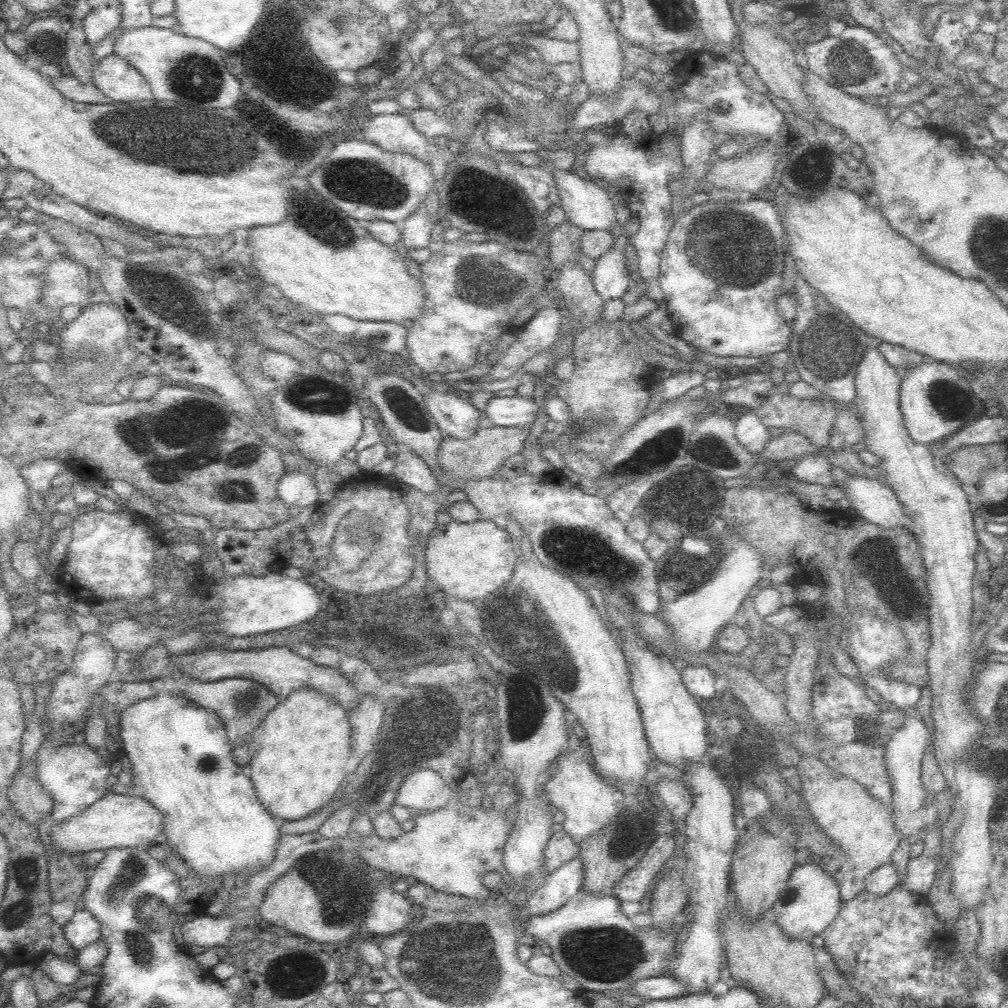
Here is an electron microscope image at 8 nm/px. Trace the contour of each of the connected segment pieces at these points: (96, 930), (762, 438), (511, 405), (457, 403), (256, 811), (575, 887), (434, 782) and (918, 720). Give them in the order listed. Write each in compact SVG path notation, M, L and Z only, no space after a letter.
M80 906L78 912L72 916L72 920L64 926L64 936L68 944L80 952L82 948L102 938L102 926L86 908Z
M750 410L734 418L734 430L738 442L752 454L760 454L772 440L772 436L768 434L768 426L764 426L760 416Z
M496 396L488 402L488 406L482 410L488 420L502 428L526 428L538 418L538 408L534 404L534 398L520 398L520 396Z
M430 392L426 396L426 408L432 414L436 426L444 436L468 440L480 428L480 410L472 406L470 396L452 392Z
M160 694L128 706L120 720L120 738L126 756L130 758L130 774L134 780L128 794L146 798L158 812L164 814L166 842L174 848L174 854L188 864L188 868L196 870L196 874L204 878L224 878L224 874L242 872L244 868L256 870L254 874L258 874L270 868L280 844L282 822L260 804L252 778L242 776L242 768L238 768L232 760L228 732L214 712L192 702L184 704L182 696Z
M574 858L544 878L544 884L532 890L526 898L530 912L528 916L544 916L556 912L560 906L570 902L570 898L582 890L584 884L584 862L582 858Z
M420 770L410 774L398 792L396 804L410 808L412 812L420 810L438 810L452 800L452 790L444 782L444 778L438 772L432 770Z
M906 716L904 724L892 732L892 738L886 744L884 762L888 768L888 782L892 786L892 802L890 808L894 812L894 824L906 838L916 838L924 826L928 826L930 814L924 814L924 800L930 800L926 796L926 790L922 786L922 758L926 746L934 740L934 734L928 730L922 716Z

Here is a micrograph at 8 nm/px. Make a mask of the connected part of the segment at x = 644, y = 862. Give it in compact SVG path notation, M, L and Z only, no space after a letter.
M670 834L658 836L646 850L640 862L614 886L614 894L620 902L640 902L646 892L652 890L656 880L662 876L666 860L674 854L674 838Z

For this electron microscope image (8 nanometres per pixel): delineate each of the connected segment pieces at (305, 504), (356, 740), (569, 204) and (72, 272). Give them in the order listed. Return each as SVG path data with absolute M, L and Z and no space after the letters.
M286 472L278 484L278 498L294 512L312 510L318 506L316 480L304 472Z
M364 694L362 702L356 710L350 712L352 722L352 754L348 758L348 770L354 772L356 766L374 750L378 736L380 736L380 724L384 722L386 704L382 698L376 698L372 694Z
M554 170L556 190L560 192L560 204L568 216L568 222L584 230L616 230L616 210L608 196L608 190L596 182L582 180L574 170Z
M58 258L48 266L44 278L44 304L50 308L64 306L90 306L94 290L90 290L90 270L70 258Z

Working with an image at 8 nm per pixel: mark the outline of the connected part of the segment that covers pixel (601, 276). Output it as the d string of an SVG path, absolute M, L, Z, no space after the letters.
M622 232L616 236L616 242L610 252L596 260L596 268L592 272L594 288L598 296L608 302L614 298L622 298L630 288L630 274L626 270L626 246L630 244L630 236Z

